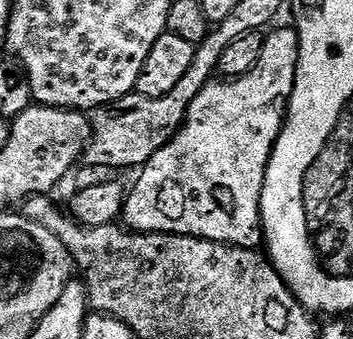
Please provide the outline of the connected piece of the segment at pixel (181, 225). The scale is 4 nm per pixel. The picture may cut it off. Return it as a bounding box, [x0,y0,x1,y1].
[122,27,299,249]

